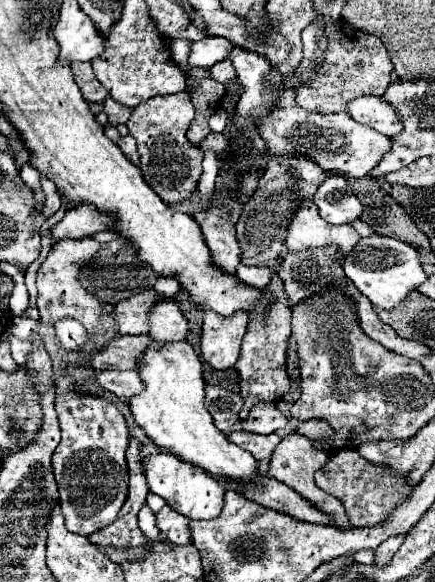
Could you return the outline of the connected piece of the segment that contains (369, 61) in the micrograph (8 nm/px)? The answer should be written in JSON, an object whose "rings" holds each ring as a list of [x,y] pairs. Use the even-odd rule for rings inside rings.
{"rings":[[[341,18],[333,20],[323,28],[327,34],[327,50],[323,58],[323,66],[313,80],[303,80],[297,88],[297,104],[311,112],[343,112],[349,98],[359,98],[365,94],[381,96],[391,82],[391,58],[383,46],[383,42],[369,32],[349,28]]]}

